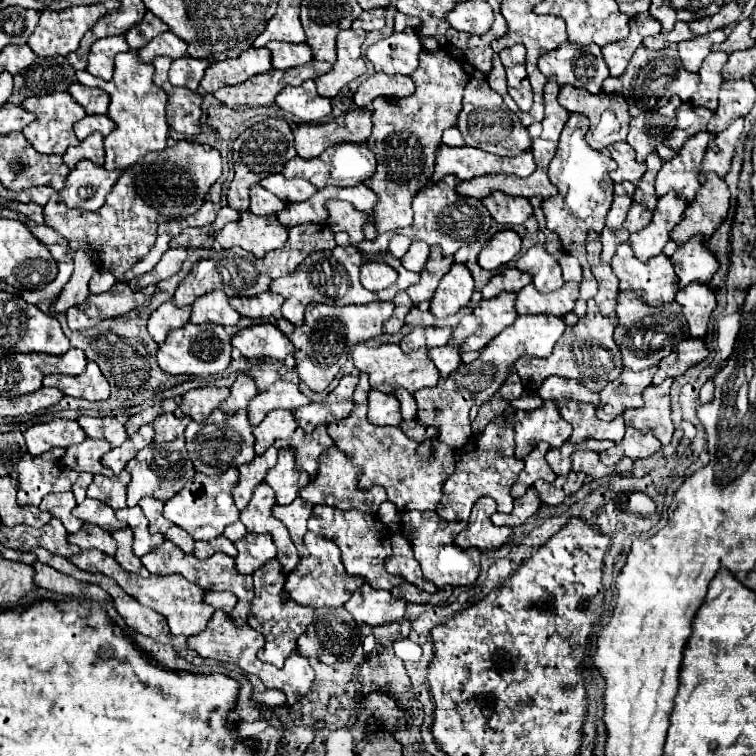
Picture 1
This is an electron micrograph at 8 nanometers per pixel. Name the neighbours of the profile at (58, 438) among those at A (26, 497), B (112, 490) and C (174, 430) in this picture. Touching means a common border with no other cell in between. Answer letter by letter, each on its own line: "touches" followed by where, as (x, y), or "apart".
A: touches (46, 451)
B: apart
C: apart

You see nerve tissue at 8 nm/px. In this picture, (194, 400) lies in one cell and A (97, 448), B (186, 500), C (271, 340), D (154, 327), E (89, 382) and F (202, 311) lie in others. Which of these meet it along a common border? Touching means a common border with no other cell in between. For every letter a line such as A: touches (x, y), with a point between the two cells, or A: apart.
A: apart
B: apart
C: apart
D: apart
E: apart
F: apart

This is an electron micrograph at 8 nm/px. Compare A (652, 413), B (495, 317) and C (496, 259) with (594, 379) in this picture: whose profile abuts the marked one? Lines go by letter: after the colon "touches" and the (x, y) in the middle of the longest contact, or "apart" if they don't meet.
A: apart
B: apart
C: apart

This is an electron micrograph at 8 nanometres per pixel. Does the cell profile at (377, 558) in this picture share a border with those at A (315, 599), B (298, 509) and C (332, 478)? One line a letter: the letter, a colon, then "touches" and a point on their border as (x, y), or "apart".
A: touches (340, 554)
B: touches (308, 517)
C: touches (342, 509)

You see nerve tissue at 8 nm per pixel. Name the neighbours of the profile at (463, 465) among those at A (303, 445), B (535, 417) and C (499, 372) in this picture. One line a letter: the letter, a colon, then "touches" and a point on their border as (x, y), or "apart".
A: apart
B: touches (514, 441)
C: touches (466, 444)

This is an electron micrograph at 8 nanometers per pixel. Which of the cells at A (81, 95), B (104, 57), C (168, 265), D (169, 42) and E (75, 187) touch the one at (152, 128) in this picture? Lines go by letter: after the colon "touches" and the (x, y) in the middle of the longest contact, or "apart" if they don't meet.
A: touches (102, 89)
B: touches (113, 69)
C: apart
D: touches (140, 60)
E: touches (111, 170)

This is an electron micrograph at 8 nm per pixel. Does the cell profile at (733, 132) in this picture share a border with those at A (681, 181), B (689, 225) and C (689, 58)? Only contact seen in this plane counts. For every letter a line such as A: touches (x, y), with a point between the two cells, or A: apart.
A: touches (704, 157)
B: touches (714, 173)
C: apart

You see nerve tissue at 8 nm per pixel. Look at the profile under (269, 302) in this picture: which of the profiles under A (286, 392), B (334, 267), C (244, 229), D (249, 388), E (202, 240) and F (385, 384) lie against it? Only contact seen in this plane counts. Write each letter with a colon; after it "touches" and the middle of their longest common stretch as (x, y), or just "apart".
A: apart
B: touches (280, 295)
C: apart
D: apart
E: apart
F: apart

